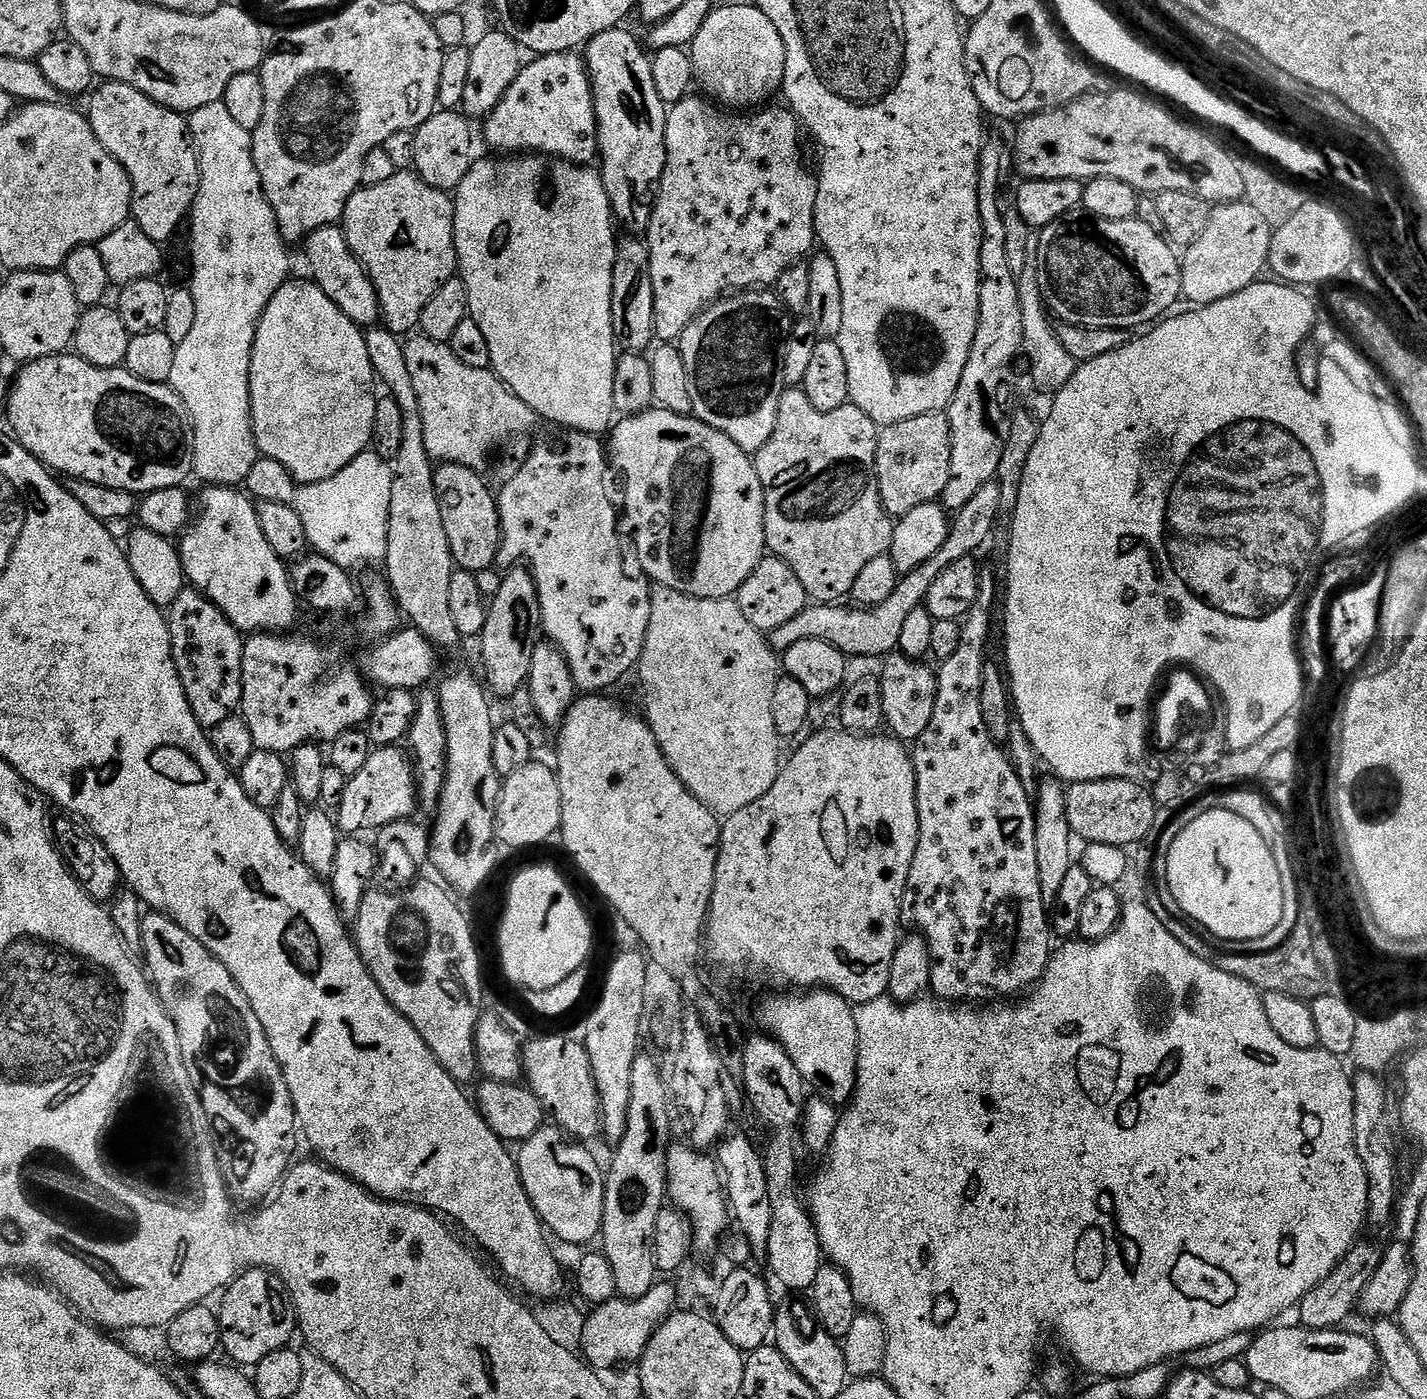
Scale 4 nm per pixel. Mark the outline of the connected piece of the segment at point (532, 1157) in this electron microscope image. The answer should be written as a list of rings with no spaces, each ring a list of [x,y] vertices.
[[[555,1126],[539,1128],[519,1145],[518,1167],[526,1194],[540,1215],[540,1222],[562,1242],[583,1246],[600,1236],[604,1217],[604,1178],[602,1164],[587,1152],[583,1143],[564,1135]]]

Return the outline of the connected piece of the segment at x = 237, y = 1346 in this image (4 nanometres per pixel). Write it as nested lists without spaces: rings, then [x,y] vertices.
[[[249,1267],[241,1271],[236,1279],[223,1289],[224,1301],[218,1307],[220,1318],[220,1346],[225,1356],[233,1365],[254,1366],[266,1358],[266,1354],[274,1354],[278,1350],[289,1347],[293,1343],[292,1335],[295,1337],[298,1332],[296,1323],[296,1307],[292,1304],[290,1294],[279,1276],[269,1272],[266,1268]]]

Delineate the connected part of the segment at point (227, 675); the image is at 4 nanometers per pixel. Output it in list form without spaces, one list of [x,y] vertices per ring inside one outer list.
[[[186,586],[182,594],[174,598],[166,619],[172,639],[172,657],[182,690],[186,690],[186,702],[190,702],[190,710],[201,726],[211,730],[218,722],[226,722],[226,718],[240,712],[245,637],[212,600],[191,586]]]

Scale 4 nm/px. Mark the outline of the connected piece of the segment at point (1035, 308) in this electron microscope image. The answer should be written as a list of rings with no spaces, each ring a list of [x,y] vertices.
[[[1028,258],[1025,268],[1018,276],[1018,294],[1022,302],[1022,334],[1024,335],[1023,355],[1028,355],[1028,364],[1032,367],[1032,384],[1037,393],[1055,394],[1070,382],[1078,367],[1074,358],[1070,358],[1066,346],[1056,333],[1056,324],[1050,317],[1047,308],[1044,307],[1044,299],[1038,286],[1038,262],[1035,258]]]

